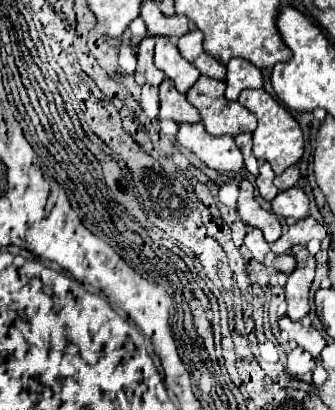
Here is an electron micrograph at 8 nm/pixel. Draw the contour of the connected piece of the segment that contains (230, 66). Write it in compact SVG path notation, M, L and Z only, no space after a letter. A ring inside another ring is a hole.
M233 57L227 63L227 81L225 83L227 83L225 97L229 101L237 101L237 97L243 89L263 87L263 75L255 65L251 65L251 61L247 61L243 57Z

